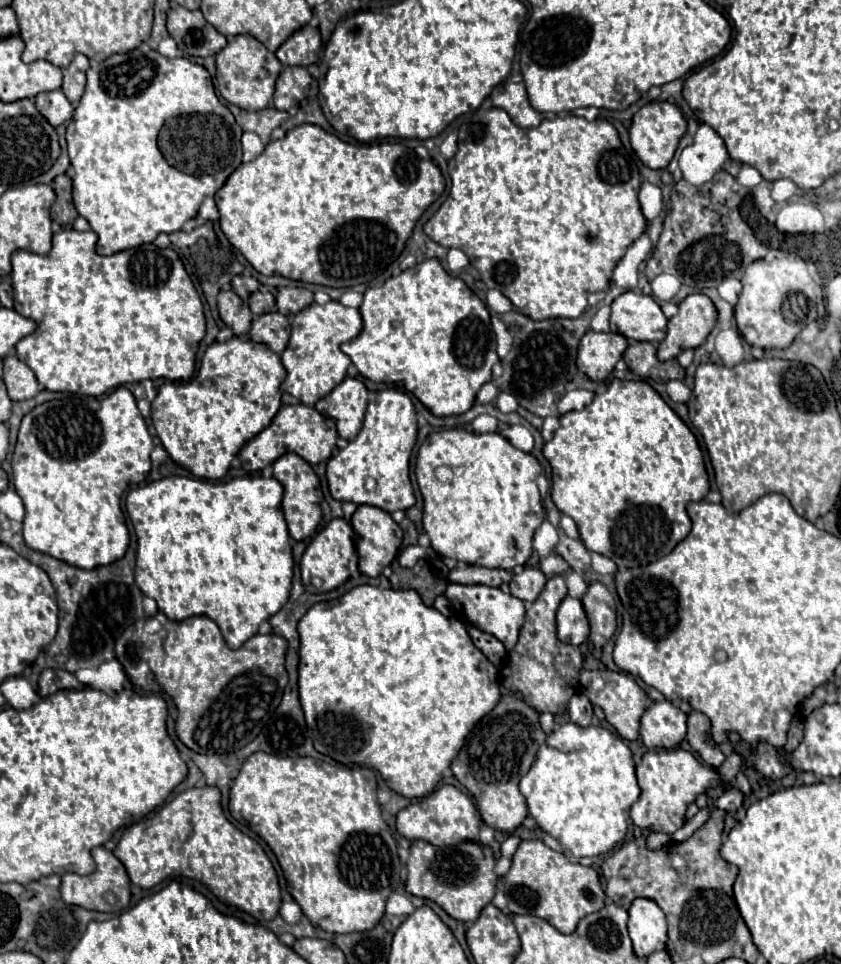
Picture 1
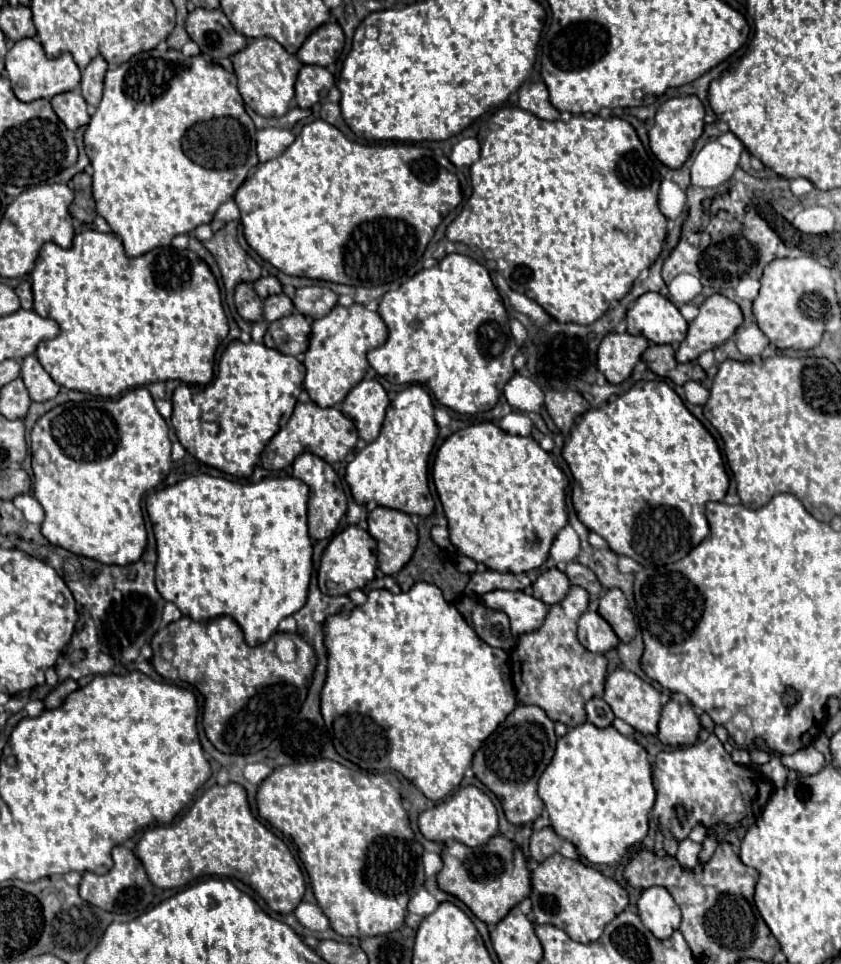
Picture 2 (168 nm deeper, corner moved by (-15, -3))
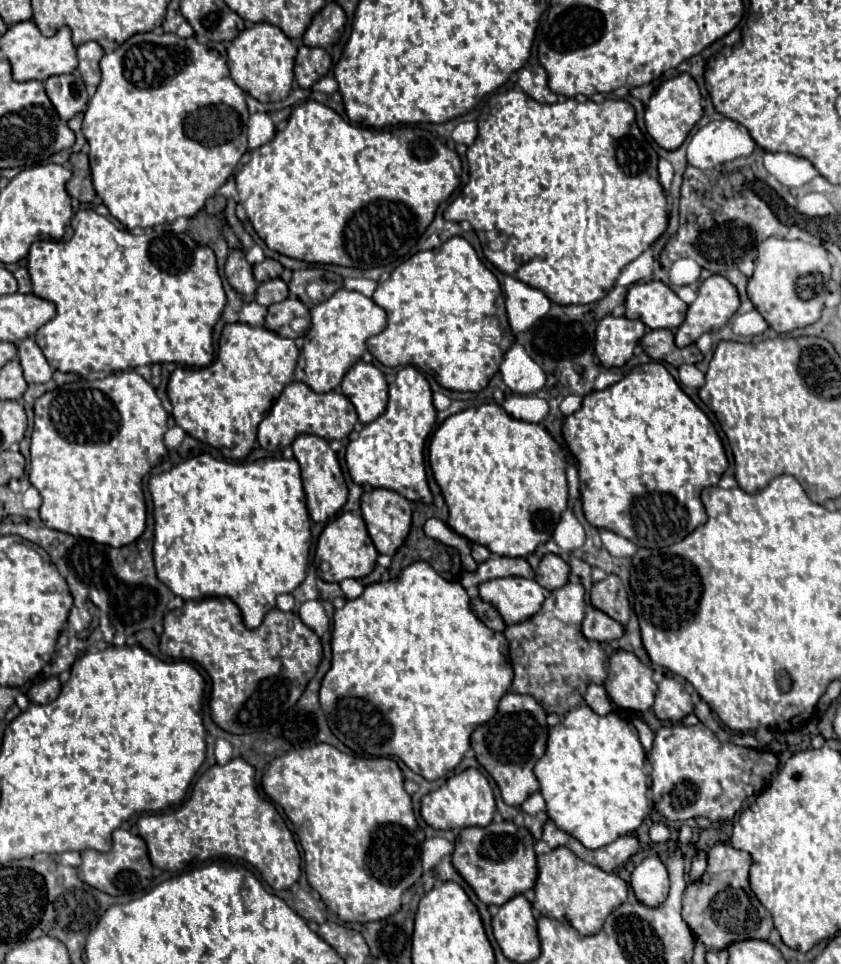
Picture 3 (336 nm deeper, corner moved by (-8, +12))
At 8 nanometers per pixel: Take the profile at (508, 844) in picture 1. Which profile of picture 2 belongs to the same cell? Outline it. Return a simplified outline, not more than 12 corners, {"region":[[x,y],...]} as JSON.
{"region":[[551,827],[533,831],[531,857],[541,863],[553,853],[581,859],[575,845]]}

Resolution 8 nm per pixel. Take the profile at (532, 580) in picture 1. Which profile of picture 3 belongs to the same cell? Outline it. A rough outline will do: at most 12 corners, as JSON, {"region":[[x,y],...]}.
{"region":[[546,554],[536,582],[556,590],[568,582],[570,566],[556,554]]}

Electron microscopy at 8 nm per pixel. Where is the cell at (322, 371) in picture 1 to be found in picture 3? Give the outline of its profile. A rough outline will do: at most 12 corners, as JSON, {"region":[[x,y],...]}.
{"region":[[340,288],[312,306],[306,384],[332,392],[386,326],[368,296]]}

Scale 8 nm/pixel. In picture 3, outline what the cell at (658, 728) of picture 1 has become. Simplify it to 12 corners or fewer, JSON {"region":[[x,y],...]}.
{"region":[[672,676],[658,684],[656,718],[682,722],[692,708],[684,684]]}

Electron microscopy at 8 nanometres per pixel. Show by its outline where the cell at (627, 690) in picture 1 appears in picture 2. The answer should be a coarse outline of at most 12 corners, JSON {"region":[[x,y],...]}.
{"region":[[627,669],[607,677],[615,717],[655,735],[661,693]]}

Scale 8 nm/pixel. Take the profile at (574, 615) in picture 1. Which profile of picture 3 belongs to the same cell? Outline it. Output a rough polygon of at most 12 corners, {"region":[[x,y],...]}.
{"region":[[586,606],[582,634],[610,642],[624,634],[622,624]]}

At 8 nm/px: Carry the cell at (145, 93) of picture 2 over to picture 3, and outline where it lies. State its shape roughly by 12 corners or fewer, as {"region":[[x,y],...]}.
{"region":[[196,38],[104,54],[82,120],[126,230],[192,218],[248,150]]}

